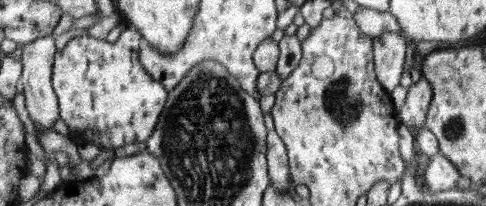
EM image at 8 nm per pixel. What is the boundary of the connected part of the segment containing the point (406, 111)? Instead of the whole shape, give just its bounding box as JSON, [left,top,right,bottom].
[399,79,432,132]

